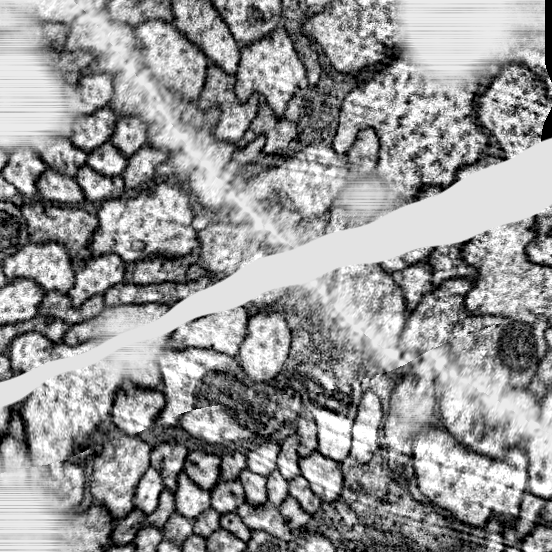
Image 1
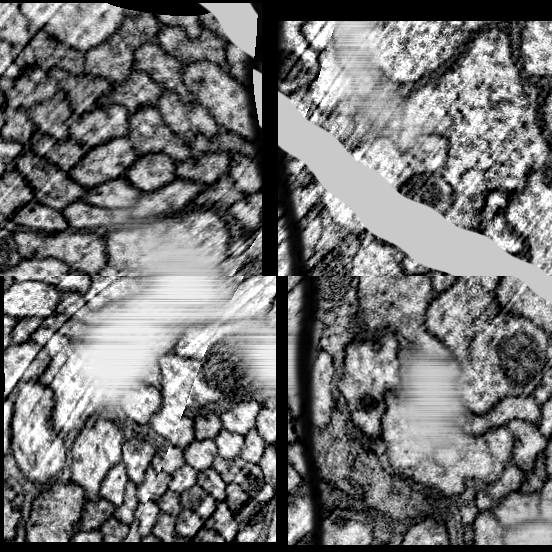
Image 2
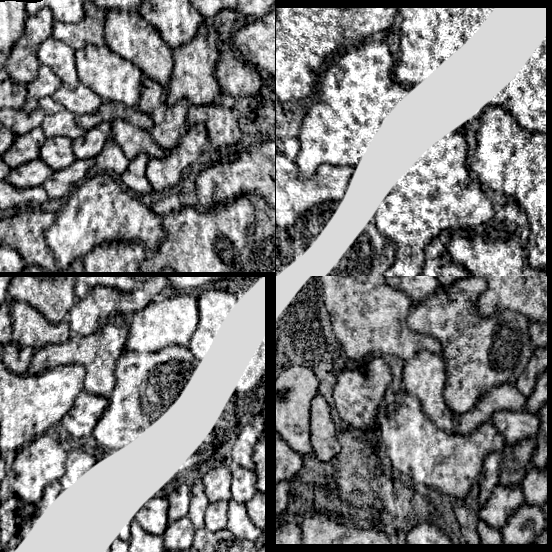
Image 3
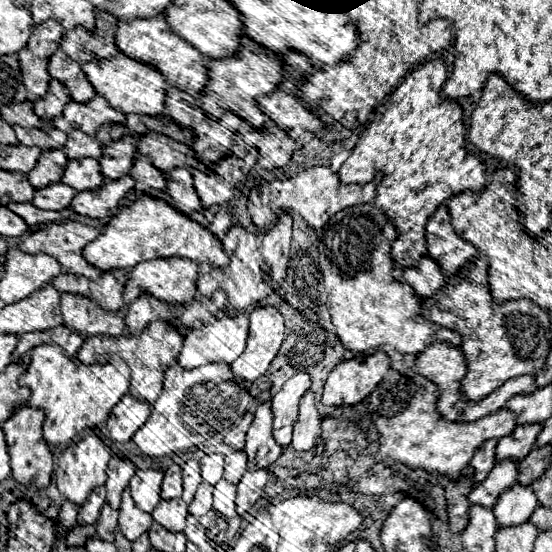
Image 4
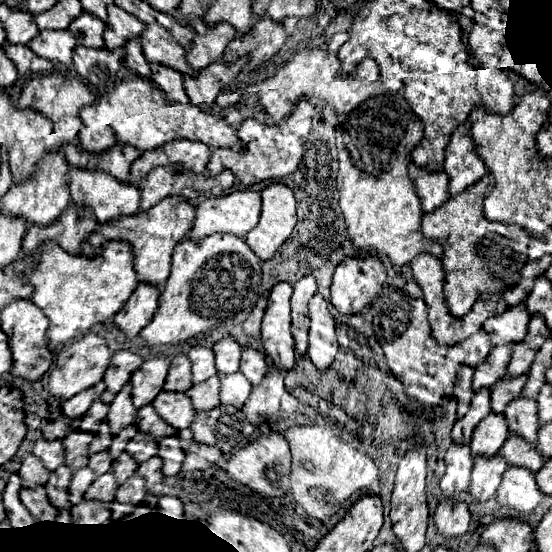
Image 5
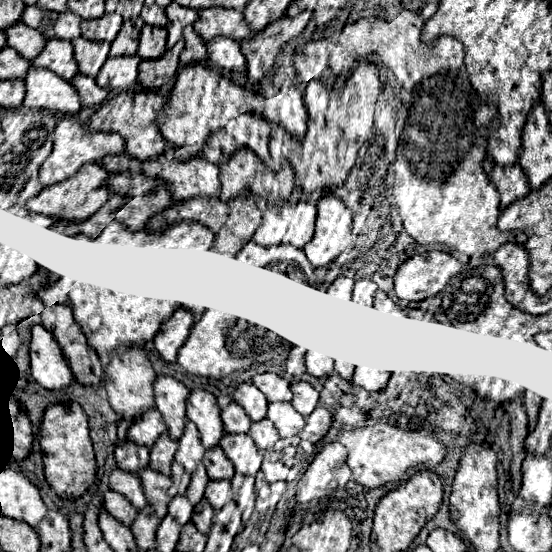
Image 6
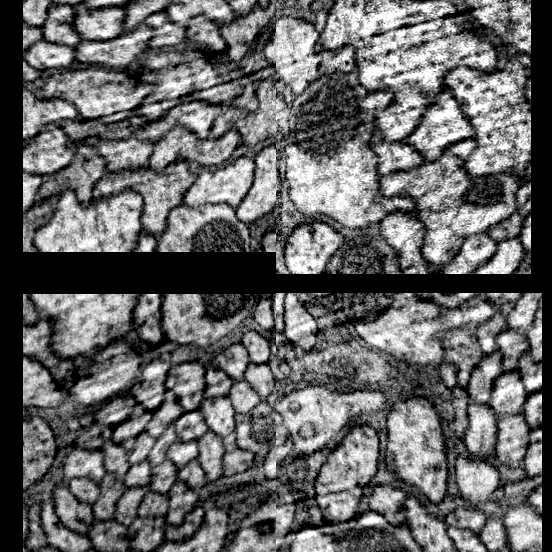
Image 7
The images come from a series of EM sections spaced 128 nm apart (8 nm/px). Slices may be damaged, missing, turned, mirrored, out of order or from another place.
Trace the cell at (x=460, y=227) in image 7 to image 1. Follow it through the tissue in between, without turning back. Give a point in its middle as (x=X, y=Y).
(x=500, y=345)

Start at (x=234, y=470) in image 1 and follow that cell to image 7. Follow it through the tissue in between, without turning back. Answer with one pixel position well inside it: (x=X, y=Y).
(x=218, y=384)

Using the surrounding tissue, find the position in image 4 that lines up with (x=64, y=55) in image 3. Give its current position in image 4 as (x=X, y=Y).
(x=79, y=74)

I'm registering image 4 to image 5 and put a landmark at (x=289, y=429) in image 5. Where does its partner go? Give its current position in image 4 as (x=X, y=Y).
(x=272, y=501)

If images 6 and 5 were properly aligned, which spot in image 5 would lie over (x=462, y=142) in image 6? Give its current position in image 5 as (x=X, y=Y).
(x=394, y=138)

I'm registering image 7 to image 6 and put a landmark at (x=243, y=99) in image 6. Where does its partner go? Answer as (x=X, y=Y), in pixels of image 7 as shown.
(x=221, y=86)

